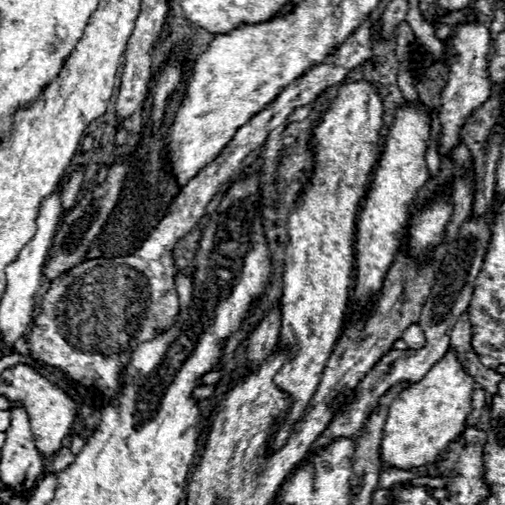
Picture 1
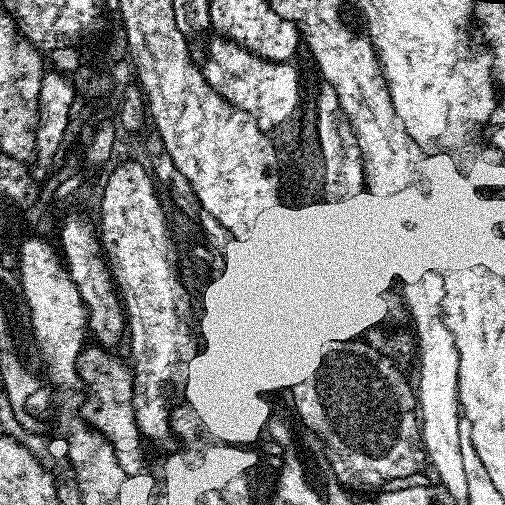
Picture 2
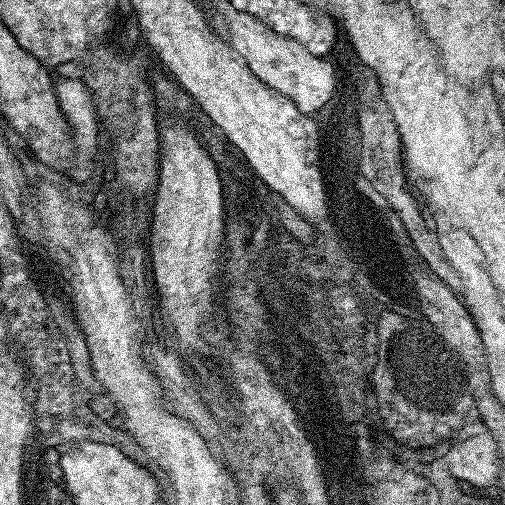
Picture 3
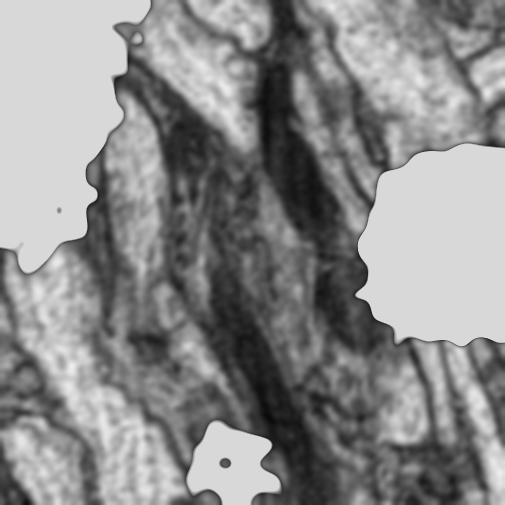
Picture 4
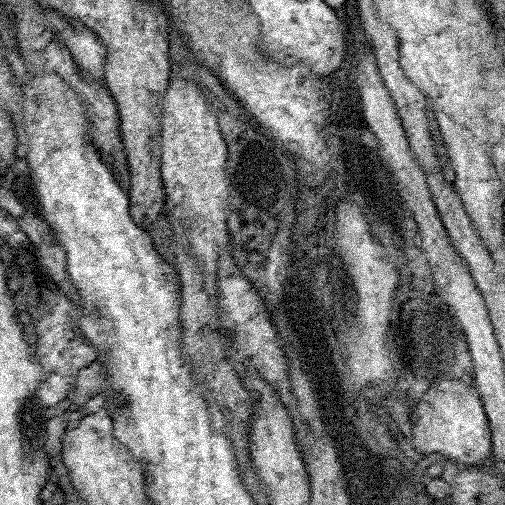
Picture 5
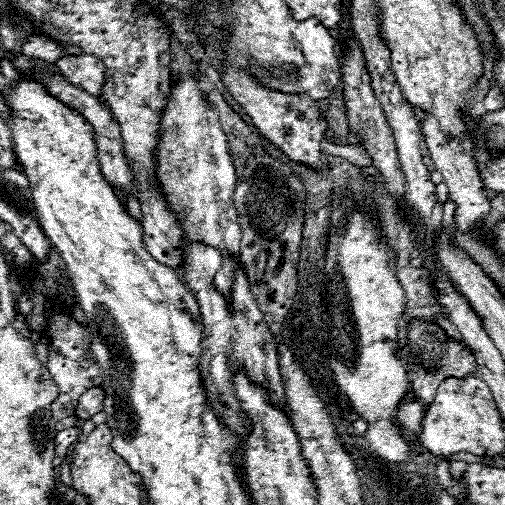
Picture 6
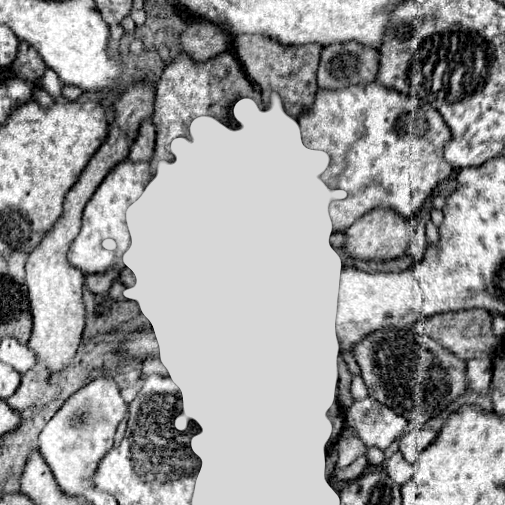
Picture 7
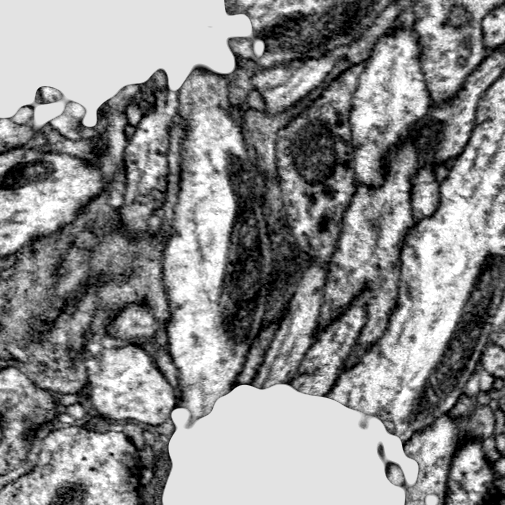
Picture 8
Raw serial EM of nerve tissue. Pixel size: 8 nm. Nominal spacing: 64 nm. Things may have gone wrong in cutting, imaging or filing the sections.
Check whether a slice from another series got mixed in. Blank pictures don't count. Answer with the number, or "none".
7

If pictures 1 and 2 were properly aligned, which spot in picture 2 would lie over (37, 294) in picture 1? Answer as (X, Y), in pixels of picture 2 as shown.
(422, 398)

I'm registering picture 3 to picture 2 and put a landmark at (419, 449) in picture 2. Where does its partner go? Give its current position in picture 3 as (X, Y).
(488, 399)

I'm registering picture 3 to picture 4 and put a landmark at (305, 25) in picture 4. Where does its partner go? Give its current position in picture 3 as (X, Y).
(360, 79)

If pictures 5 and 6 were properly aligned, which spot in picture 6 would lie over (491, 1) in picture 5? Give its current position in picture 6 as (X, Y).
(477, 24)

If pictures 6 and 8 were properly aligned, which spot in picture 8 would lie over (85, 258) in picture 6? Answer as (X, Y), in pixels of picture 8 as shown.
(495, 217)

